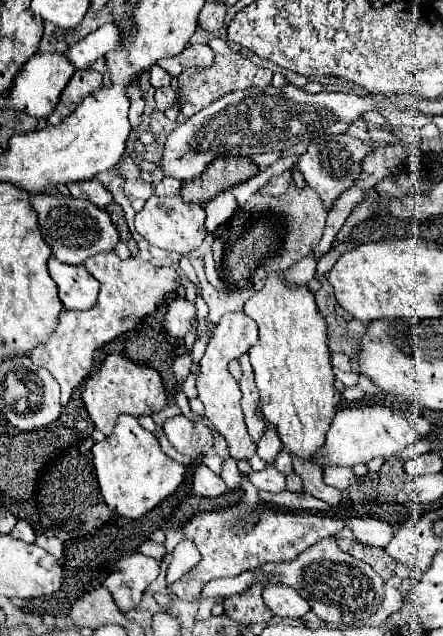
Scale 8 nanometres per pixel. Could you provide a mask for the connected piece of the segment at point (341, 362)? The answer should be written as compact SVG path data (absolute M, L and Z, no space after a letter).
M331 354L331 364L335 366L335 368L339 368L341 372L351 372L353 370L353 366L351 366L351 360L345 356L345 354Z

